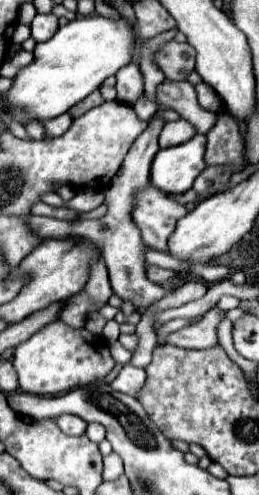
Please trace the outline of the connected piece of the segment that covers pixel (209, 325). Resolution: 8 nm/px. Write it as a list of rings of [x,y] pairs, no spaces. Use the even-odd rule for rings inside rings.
[[[213,306],[201,318],[201,322],[197,322],[195,326],[187,326],[187,328],[181,328],[181,330],[169,334],[167,336],[167,344],[179,346],[179,348],[197,348],[197,350],[213,348],[219,342],[217,326],[219,326],[219,322],[223,318],[225,318],[225,312],[219,310],[217,306]]]

